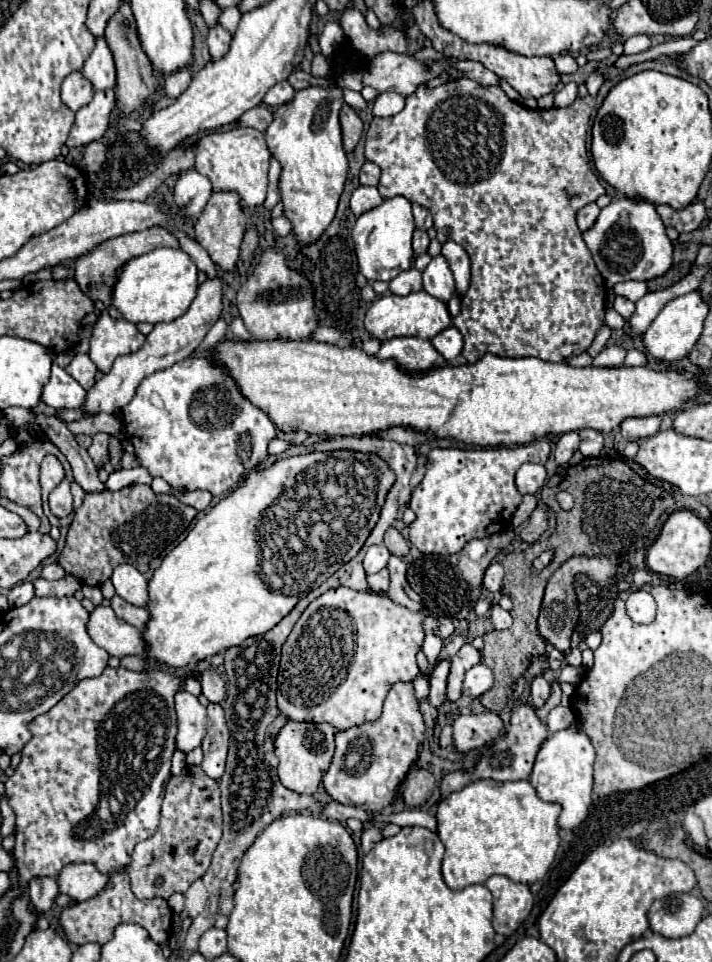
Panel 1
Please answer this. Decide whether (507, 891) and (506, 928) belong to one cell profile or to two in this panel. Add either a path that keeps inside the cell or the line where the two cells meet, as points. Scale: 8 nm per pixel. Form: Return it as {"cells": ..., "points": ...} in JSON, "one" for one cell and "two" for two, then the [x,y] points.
{"cells":"one","points":[[502,927]]}

